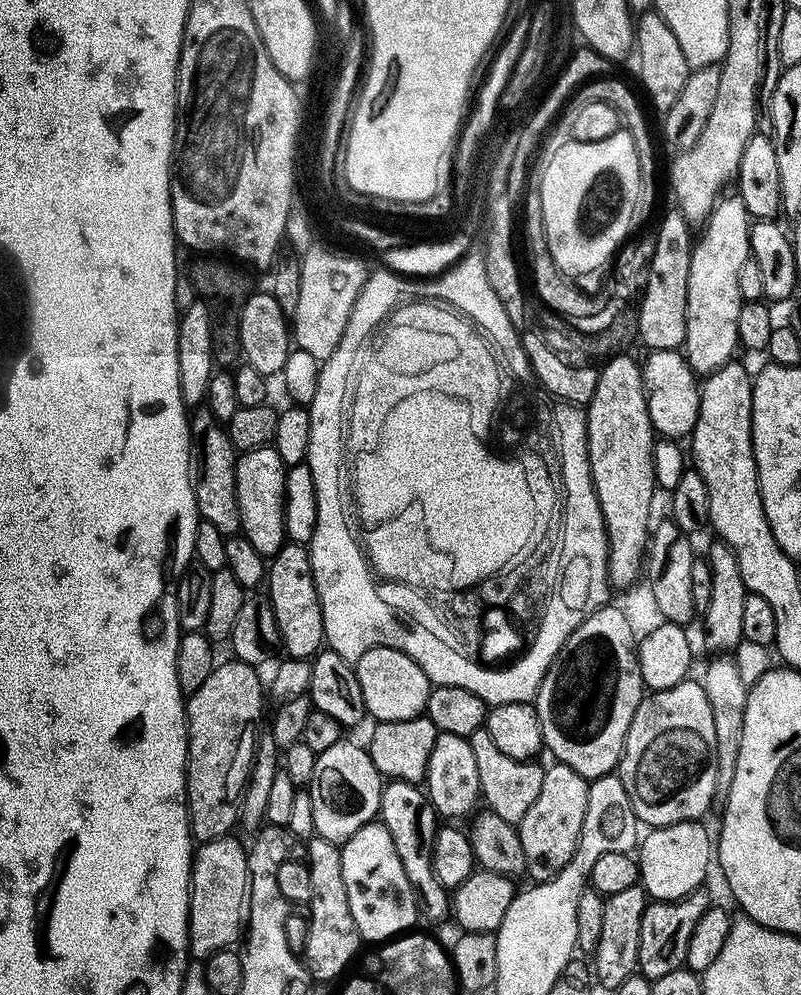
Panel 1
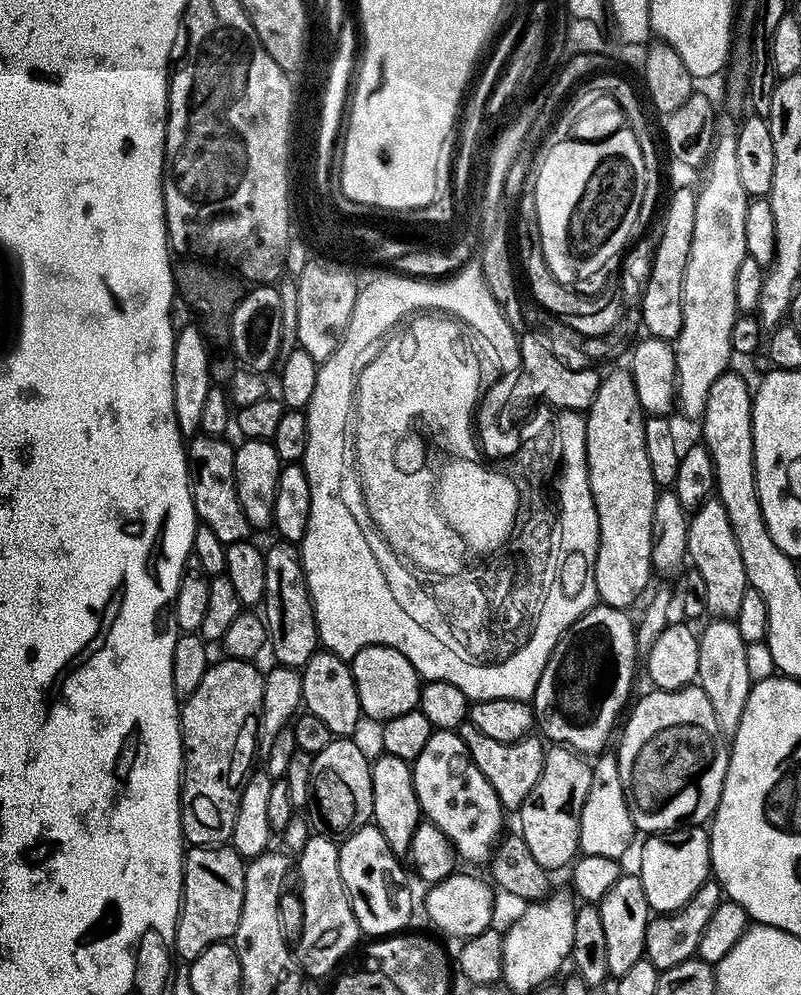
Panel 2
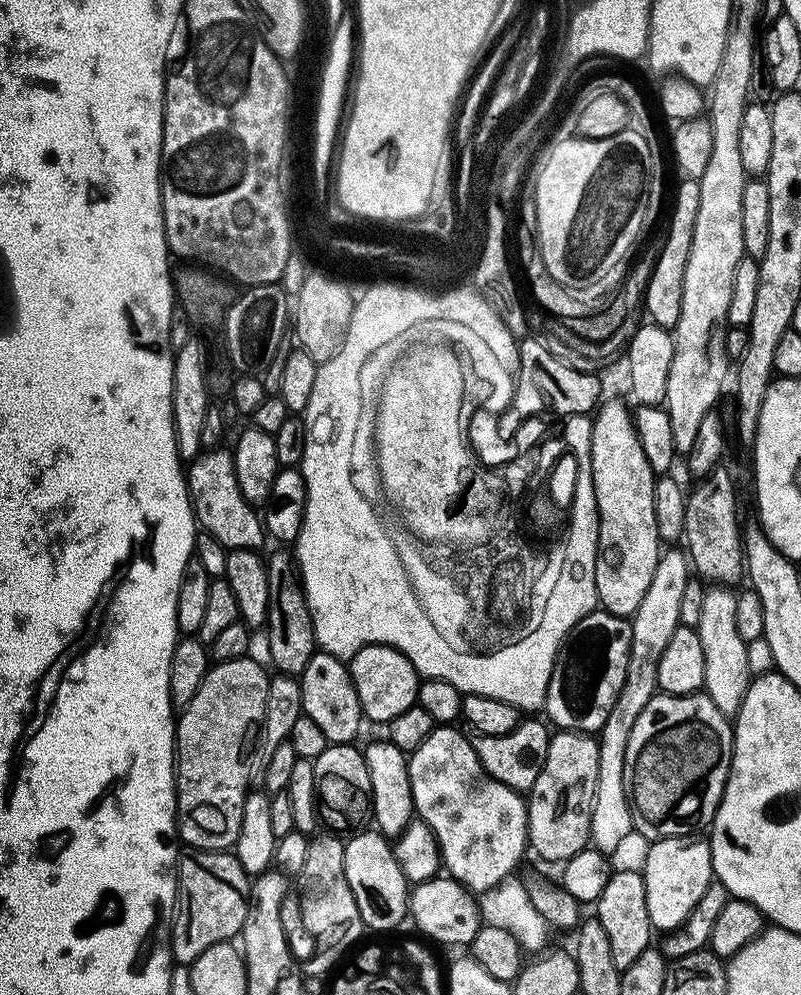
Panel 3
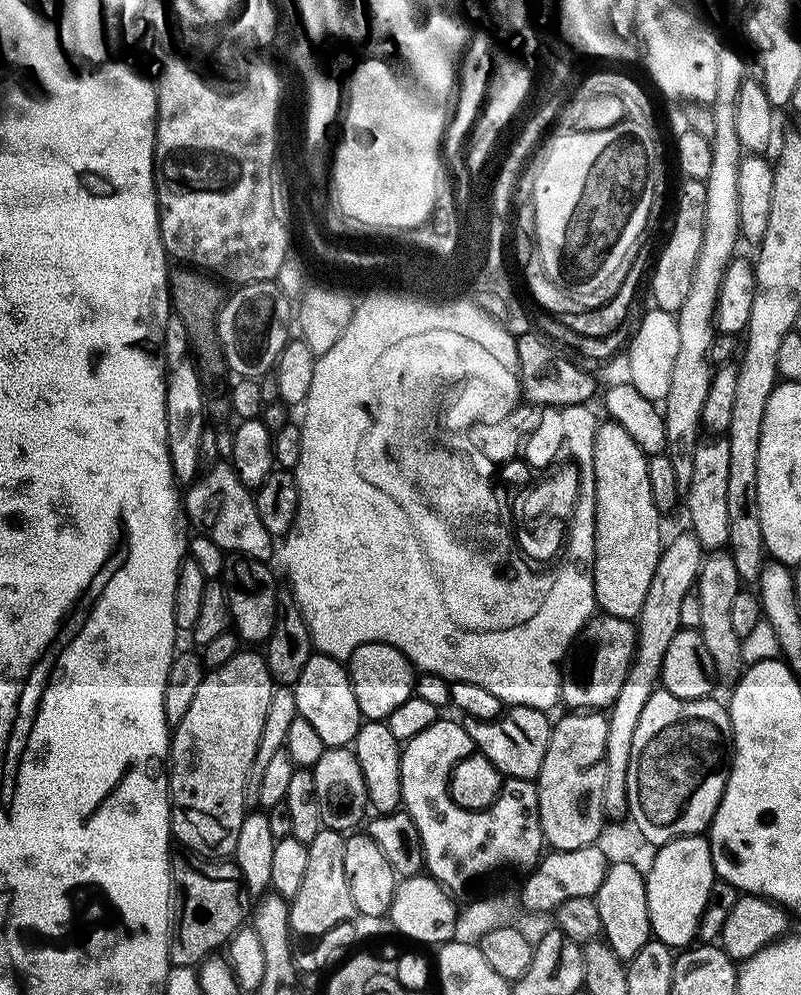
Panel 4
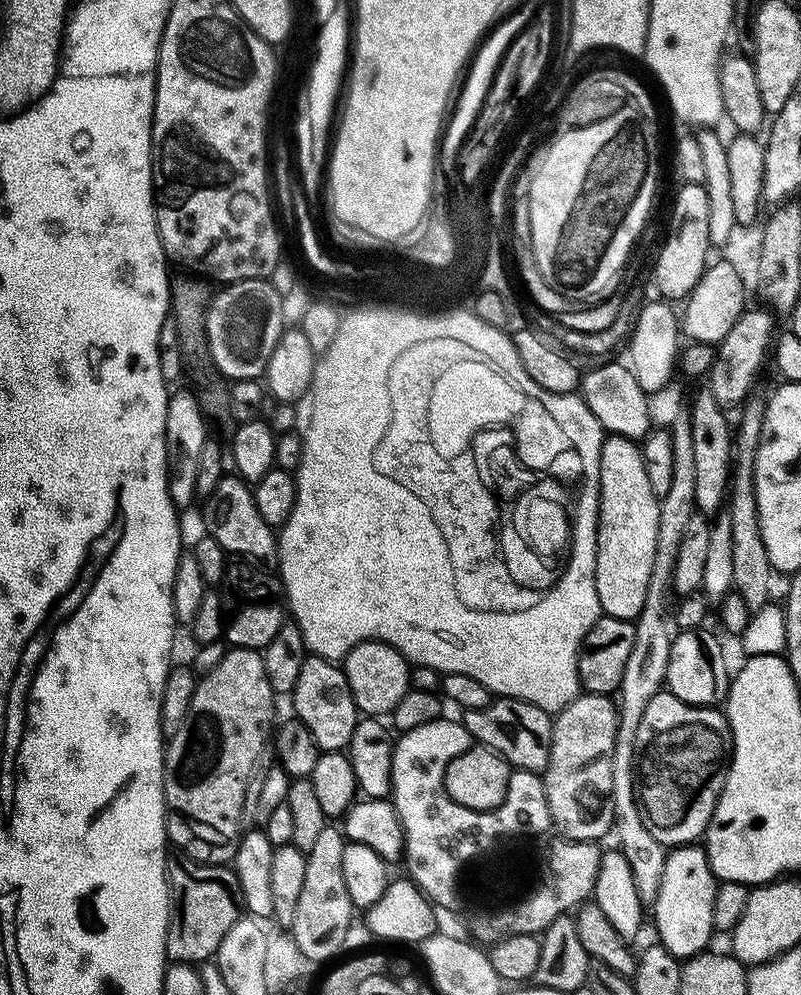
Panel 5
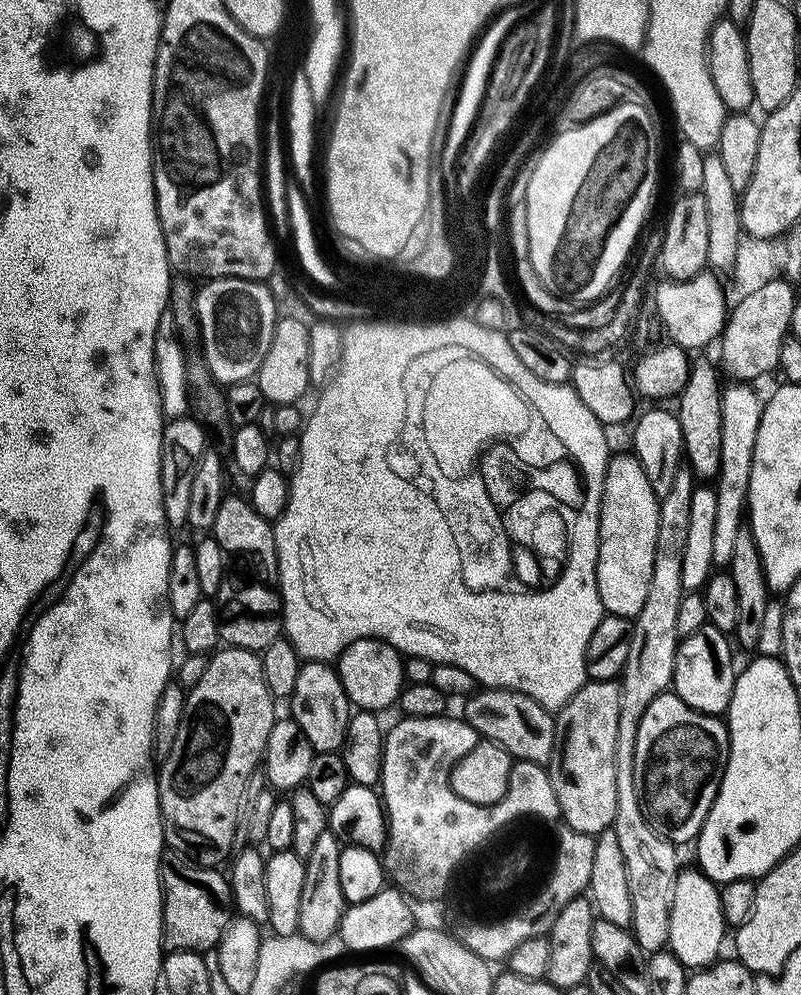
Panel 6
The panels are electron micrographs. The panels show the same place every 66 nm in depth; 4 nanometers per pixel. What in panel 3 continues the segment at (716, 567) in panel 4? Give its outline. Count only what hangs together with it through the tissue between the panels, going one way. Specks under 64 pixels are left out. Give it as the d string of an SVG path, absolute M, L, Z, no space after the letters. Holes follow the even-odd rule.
M714 586L710 590L702 602L698 622L696 622L706 661L703 689L705 693L708 692L711 702L716 706L719 711L717 713L721 717L734 718L740 713L744 696L752 681L748 666L749 644L738 634L736 608L739 595L726 586Z

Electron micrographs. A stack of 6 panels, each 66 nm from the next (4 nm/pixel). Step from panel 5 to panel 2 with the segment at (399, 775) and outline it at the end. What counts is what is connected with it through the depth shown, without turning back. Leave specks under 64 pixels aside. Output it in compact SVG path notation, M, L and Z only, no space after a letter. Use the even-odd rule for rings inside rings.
M437 729L412 766L414 788L423 817L444 832L457 857L468 864L487 865L504 830L506 811L499 796L476 766L457 731Z

